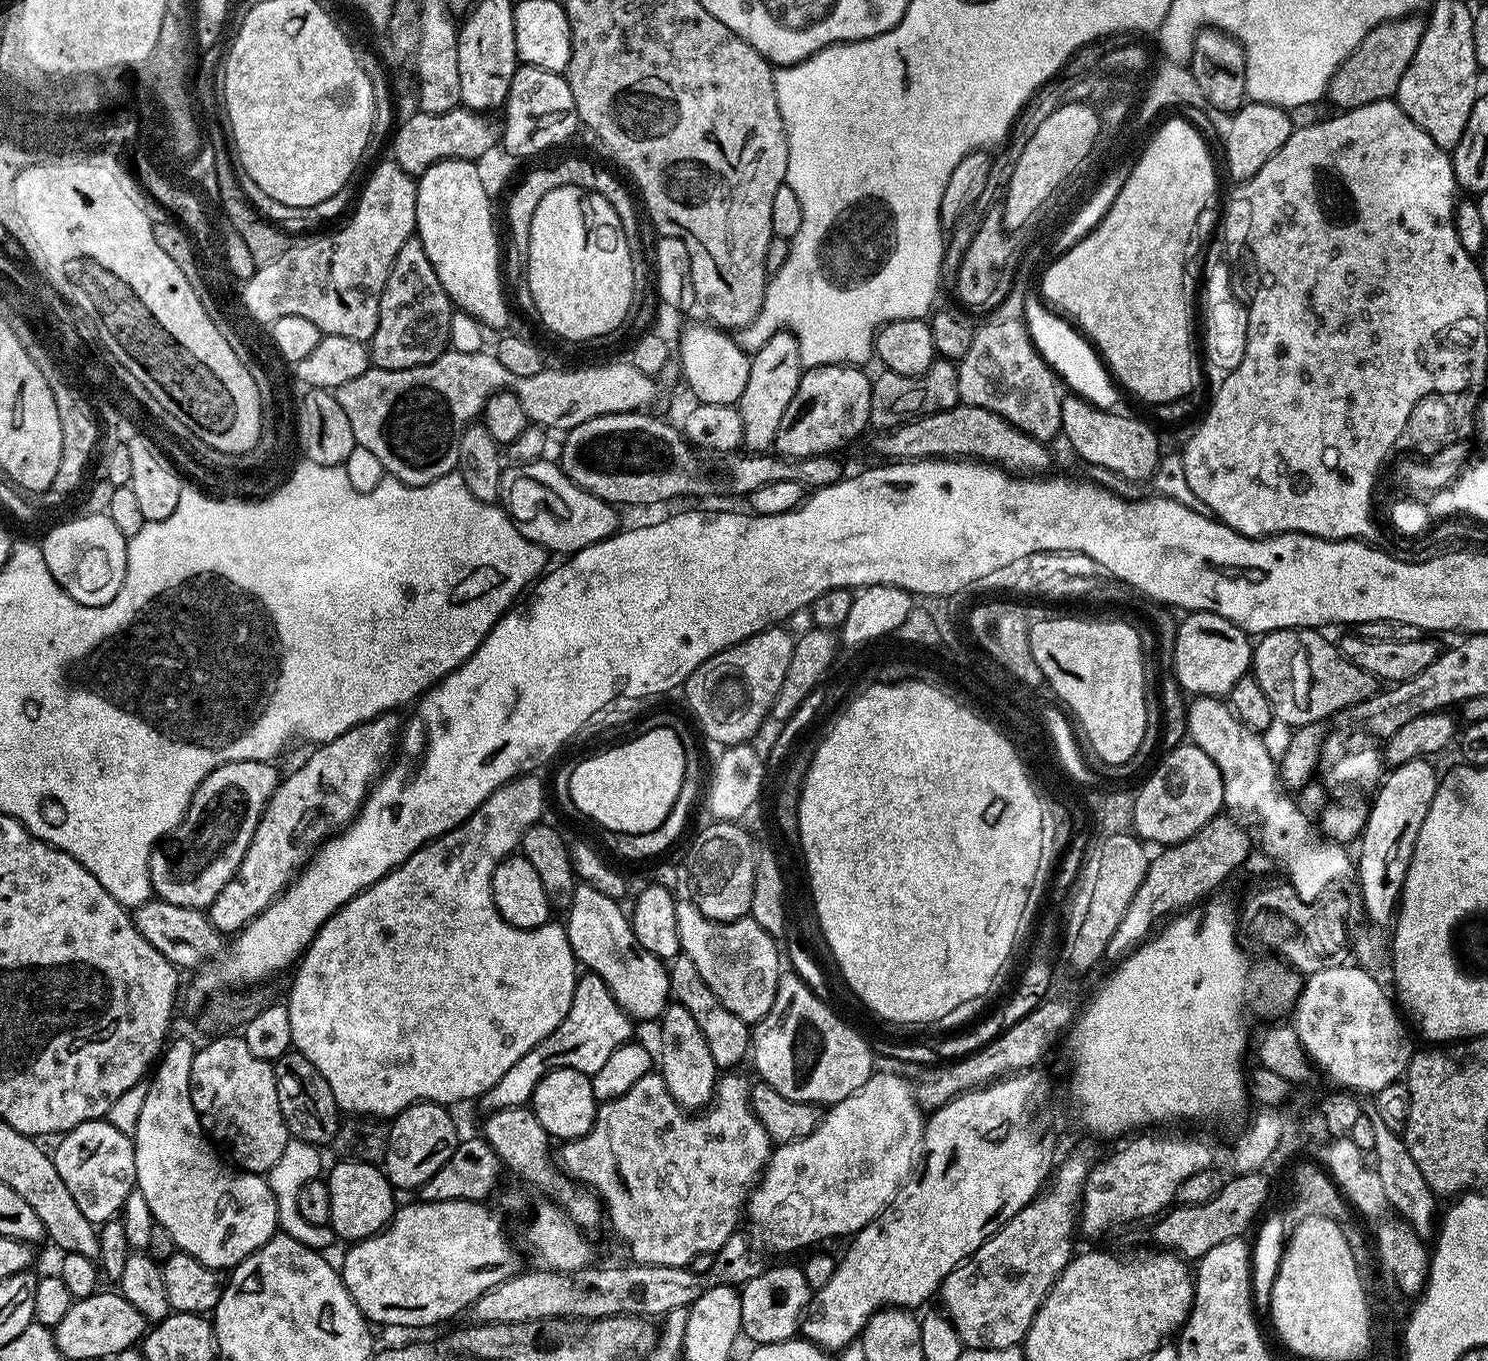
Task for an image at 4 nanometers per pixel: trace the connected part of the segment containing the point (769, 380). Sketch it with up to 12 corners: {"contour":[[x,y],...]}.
{"contour":[[787,330],[751,353],[738,401],[742,444],[775,445],[801,375]]}

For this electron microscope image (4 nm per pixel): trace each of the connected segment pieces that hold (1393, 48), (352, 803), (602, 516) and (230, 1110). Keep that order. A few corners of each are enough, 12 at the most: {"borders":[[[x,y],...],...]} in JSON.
{"borders":[[[1425,21],[1374,26],[1330,78],[1347,110],[1395,97]],[[383,712],[281,779],[206,910],[238,933],[356,819],[397,751]],[[548,458],[509,463],[499,503],[552,554],[615,536],[619,511]],[[243,1035],[197,1047],[190,1098],[208,1139],[267,1174],[290,1137],[276,1069]]]}

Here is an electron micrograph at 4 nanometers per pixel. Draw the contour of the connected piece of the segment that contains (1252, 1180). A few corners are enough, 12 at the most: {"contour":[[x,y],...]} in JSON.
{"contour":[[1261,1171],[1165,1211],[1157,1245],[1199,1260],[1243,1237],[1270,1192]]}

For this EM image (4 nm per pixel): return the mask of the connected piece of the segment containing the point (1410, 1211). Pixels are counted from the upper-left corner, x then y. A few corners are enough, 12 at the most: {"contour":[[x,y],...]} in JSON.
{"contour":[[1381,1117],[1374,1167],[1391,1211],[1425,1240],[1435,1193],[1403,1137]]}

